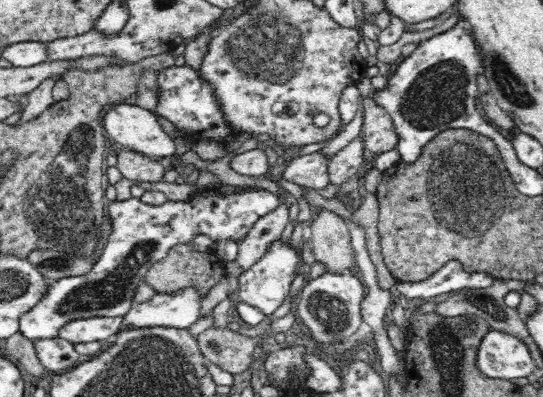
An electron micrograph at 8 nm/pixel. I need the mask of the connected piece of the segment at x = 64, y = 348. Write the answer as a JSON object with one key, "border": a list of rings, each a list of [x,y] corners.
{"border":[[[59,335],[52,339],[38,339],[35,350],[46,376],[62,373],[81,363],[74,344]]]}

